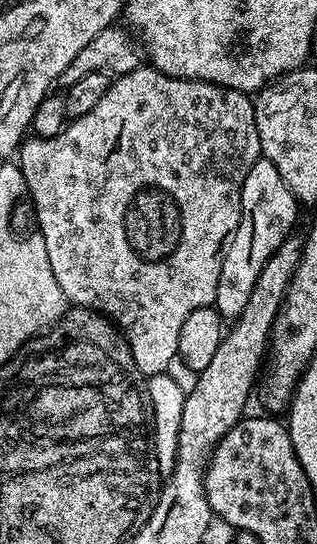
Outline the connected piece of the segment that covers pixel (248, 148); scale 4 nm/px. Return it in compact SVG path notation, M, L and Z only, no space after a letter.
M142 67L130 73L120 74L116 79L110 80L107 95L103 95L103 99L99 99L99 103L95 103L95 107L91 107L91 111L87 111L87 115L72 118L72 120L66 124L65 128L61 130L59 135L55 135L54 137L29 135L22 140L19 146L21 174L25 180L28 200L32 202L33 209L36 213L36 228L39 230L39 235L47 247L47 259L51 259L51 275L55 275L55 283L59 283L60 287L62 287L66 302L72 303L74 306L82 309L92 309L94 313L108 317L109 320L121 330L125 340L129 343L129 350L133 356L135 367L138 371L145 374L146 378L156 373L166 372L166 370L170 368L168 365L171 364L172 361L175 361L177 348L179 347L179 330L183 328L183 323L187 320L187 315L191 315L191 311L208 309L213 305L215 291L219 287L219 271L221 270L223 246L228 242L229 238L233 236L233 232L236 231L237 224L241 218L241 188L243 187L243 179L247 179L247 171L251 171L251 167L260 157L261 144L259 143L259 131L255 123L253 101L250 100L246 94L240 93L238 89L224 89L221 85L212 85L206 81L187 81L183 77L172 77L152 67Z

